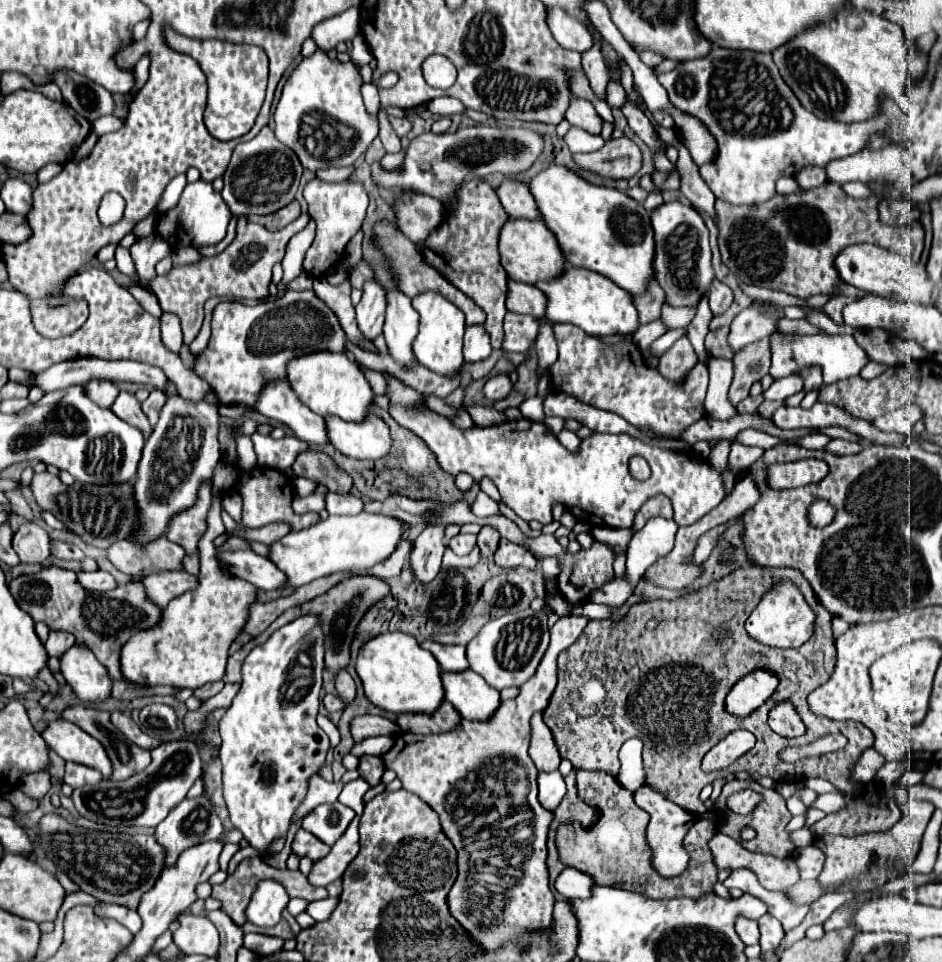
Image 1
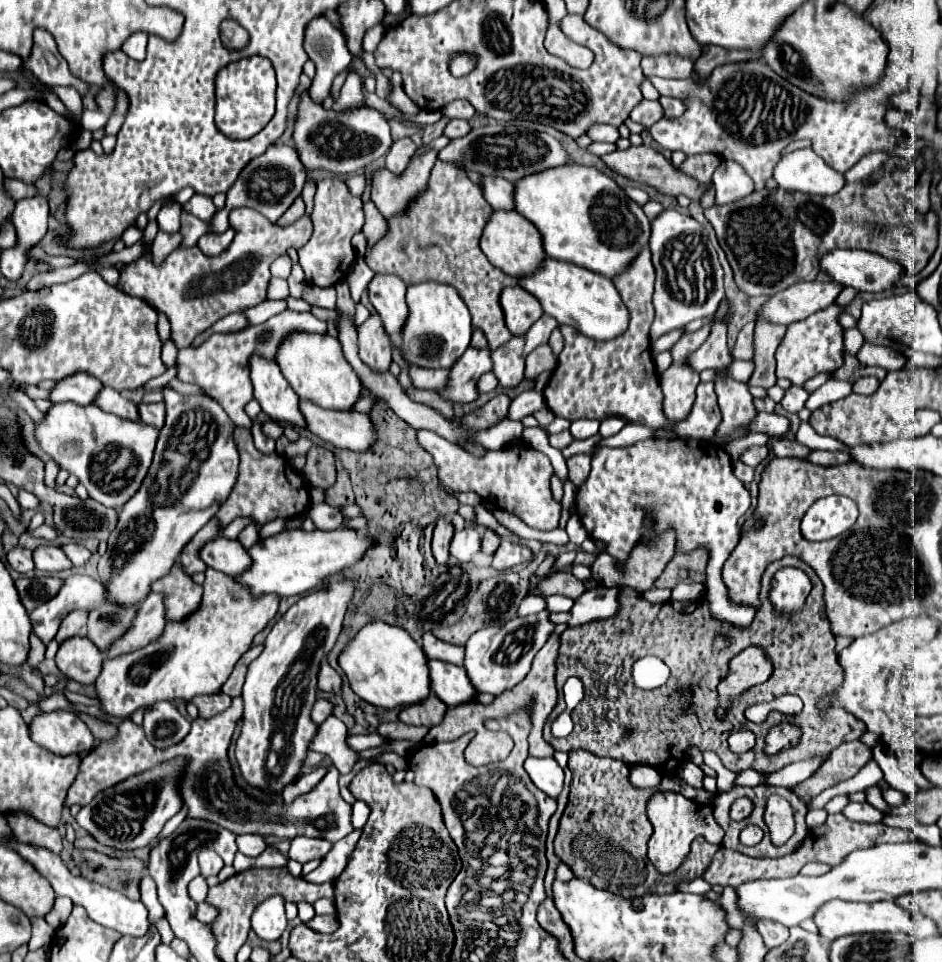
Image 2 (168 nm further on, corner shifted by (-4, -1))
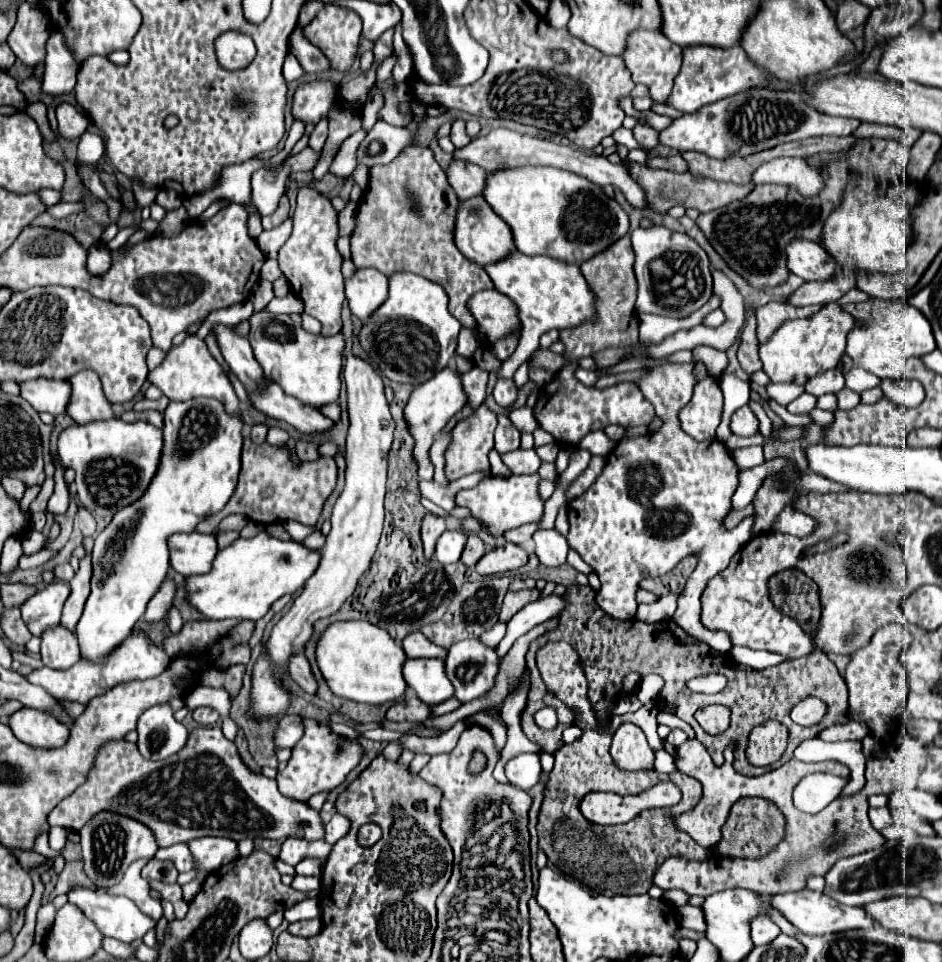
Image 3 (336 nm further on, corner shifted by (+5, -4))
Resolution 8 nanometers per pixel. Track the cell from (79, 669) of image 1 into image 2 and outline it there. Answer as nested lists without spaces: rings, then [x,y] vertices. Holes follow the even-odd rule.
[[[71,637],[69,641],[59,645],[55,655],[55,663],[59,671],[81,685],[95,685],[105,655],[87,639],[87,637]]]

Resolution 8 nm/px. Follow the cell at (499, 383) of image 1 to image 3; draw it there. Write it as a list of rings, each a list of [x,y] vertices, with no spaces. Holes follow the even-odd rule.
[[[480,406],[472,416],[466,420],[458,422],[456,428],[452,430],[452,444],[446,450],[446,466],[444,474],[448,482],[454,482],[462,476],[482,472],[484,478],[490,476],[490,462],[488,462],[488,452],[494,448],[494,428],[496,428],[496,414],[488,410],[486,406]]]

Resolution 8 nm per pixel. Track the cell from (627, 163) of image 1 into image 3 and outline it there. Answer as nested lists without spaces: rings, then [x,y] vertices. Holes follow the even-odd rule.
[[[626,162],[632,176],[636,176],[636,180],[640,180],[640,186],[644,188],[648,202],[652,204],[652,208],[660,214],[666,214],[672,206],[684,206],[684,208],[696,208],[700,212],[712,212],[716,208],[722,208],[726,204],[732,204],[736,200],[742,200],[744,196],[748,196],[754,188],[754,182],[748,184],[732,184],[732,182],[716,182],[710,178],[702,178],[702,176],[694,176],[690,172],[686,174],[674,174],[670,170],[654,170],[648,166],[640,166],[634,162]]]

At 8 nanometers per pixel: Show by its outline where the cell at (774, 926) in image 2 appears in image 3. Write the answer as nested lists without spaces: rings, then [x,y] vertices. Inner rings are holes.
[[[764,914],[756,916],[752,922],[750,922],[750,938],[756,946],[764,946],[764,944],[770,944],[776,936],[780,934],[780,928]]]

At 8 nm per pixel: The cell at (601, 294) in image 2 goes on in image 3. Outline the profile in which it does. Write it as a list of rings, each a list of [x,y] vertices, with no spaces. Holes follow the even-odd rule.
[[[512,250],[506,258],[484,266],[484,270],[492,278],[494,288],[514,302],[522,322],[520,344],[516,352],[500,366],[500,378],[512,378],[518,366],[530,360],[538,346],[536,342],[544,332],[552,328],[574,328],[584,320],[594,320],[594,296],[576,264],[560,262],[550,256],[524,256],[522,252]]]

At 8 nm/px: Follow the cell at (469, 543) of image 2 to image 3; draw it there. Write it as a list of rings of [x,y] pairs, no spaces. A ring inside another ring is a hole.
[[[446,530],[438,542],[436,542],[436,552],[434,552],[434,558],[440,562],[440,564],[452,564],[452,562],[458,562],[460,560],[460,552],[464,550],[464,544],[466,544],[466,534],[460,532],[460,530]]]

